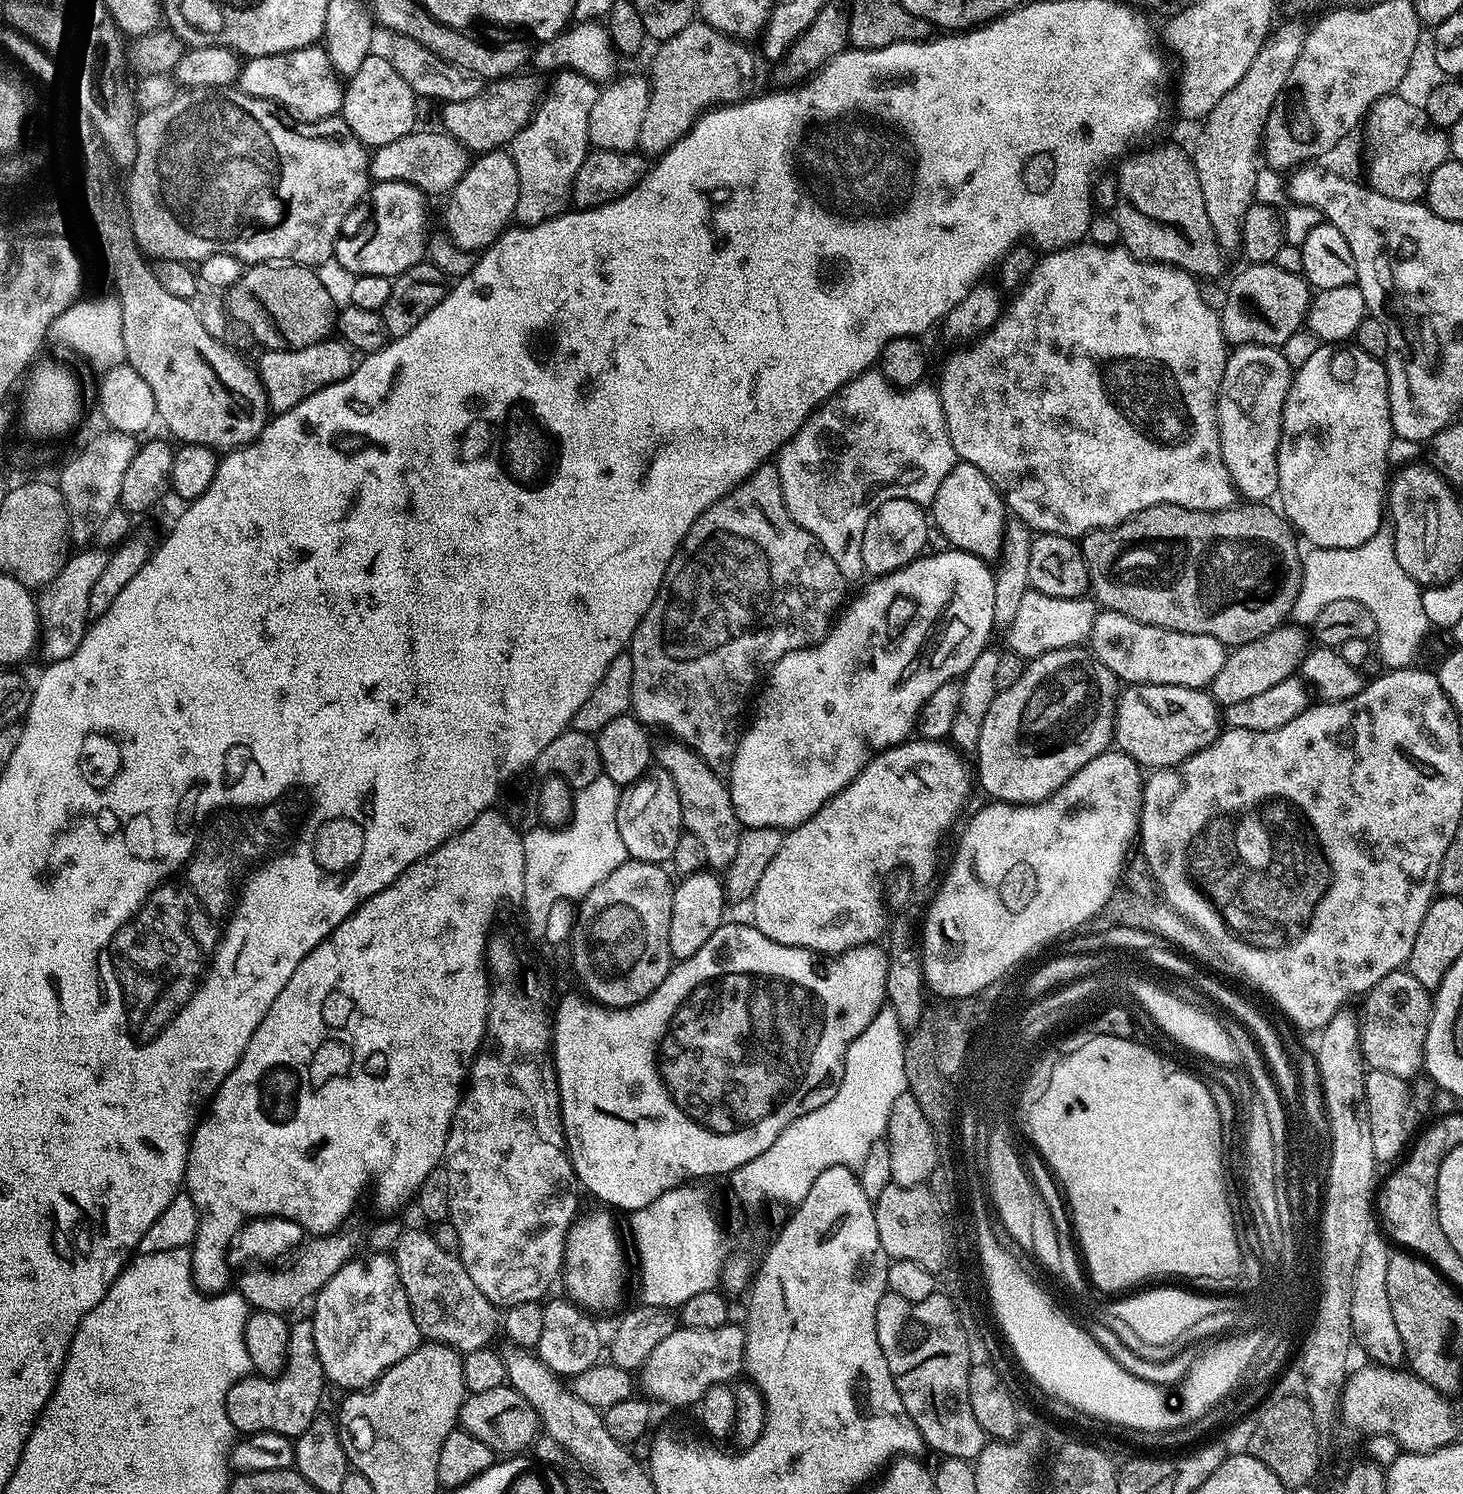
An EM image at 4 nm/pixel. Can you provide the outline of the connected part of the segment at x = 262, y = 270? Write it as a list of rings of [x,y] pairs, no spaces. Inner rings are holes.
[[[253,264],[235,285],[227,289],[227,315],[245,324],[268,350],[277,347],[281,341],[285,348],[305,348],[329,339],[334,332],[338,308],[332,305],[332,296],[316,272],[319,271],[307,264]]]

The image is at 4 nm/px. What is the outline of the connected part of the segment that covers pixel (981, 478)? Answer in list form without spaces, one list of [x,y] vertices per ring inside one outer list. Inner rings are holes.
[[[958,462],[952,467],[950,474],[946,474],[946,478],[942,480],[942,486],[938,488],[938,494],[932,499],[930,516],[935,527],[936,524],[940,527],[941,534],[949,540],[948,544],[953,549],[974,554],[979,560],[985,562],[995,561],[999,557],[1000,547],[1004,541],[1006,505],[1000,491],[992,485],[990,478],[986,478],[986,474],[982,474],[982,470],[978,470],[978,466]]]

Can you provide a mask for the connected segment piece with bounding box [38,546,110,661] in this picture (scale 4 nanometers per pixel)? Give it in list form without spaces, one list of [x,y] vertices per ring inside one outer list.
[[[88,546],[69,555],[64,569],[48,584],[45,584],[38,596],[39,616],[42,627],[42,640],[46,644],[47,659],[65,660],[78,650],[84,633],[90,627],[90,592],[106,570],[109,553],[99,546]]]

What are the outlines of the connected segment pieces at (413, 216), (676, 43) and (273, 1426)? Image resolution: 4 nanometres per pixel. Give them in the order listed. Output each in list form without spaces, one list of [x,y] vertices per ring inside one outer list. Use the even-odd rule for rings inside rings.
[[[376,182],[370,188],[370,201],[372,200],[372,217],[357,230],[353,236],[341,235],[335,250],[337,257],[344,259],[344,268],[351,274],[365,276],[366,274],[385,273],[393,278],[403,272],[411,270],[415,264],[421,263],[426,256],[426,237],[428,229],[428,208],[424,205],[425,193],[413,184],[406,182]]]
[[[697,18],[682,30],[678,30],[674,38],[663,41],[657,47],[660,49],[657,50],[656,57],[652,60],[652,72],[650,71],[652,86],[650,106],[646,106],[646,122],[642,122],[640,135],[640,148],[645,153],[667,152],[691,130],[705,112],[717,106],[737,103],[753,91],[751,88],[756,80],[757,57],[754,52],[754,57],[752,57],[751,50],[744,44],[747,43],[743,39],[727,36],[725,32],[719,32],[714,26],[705,24],[703,20]]]
[[[311,1319],[292,1320],[289,1330],[288,1357],[285,1360],[284,1371],[274,1377],[249,1374],[243,1376],[226,1394],[226,1414],[230,1418],[233,1429],[240,1434],[251,1434],[253,1432],[273,1432],[282,1434],[289,1438],[301,1436],[310,1426],[310,1422],[316,1419],[321,1411],[320,1399],[324,1396],[326,1381],[322,1362],[318,1358],[318,1350],[314,1346],[314,1326]]]

